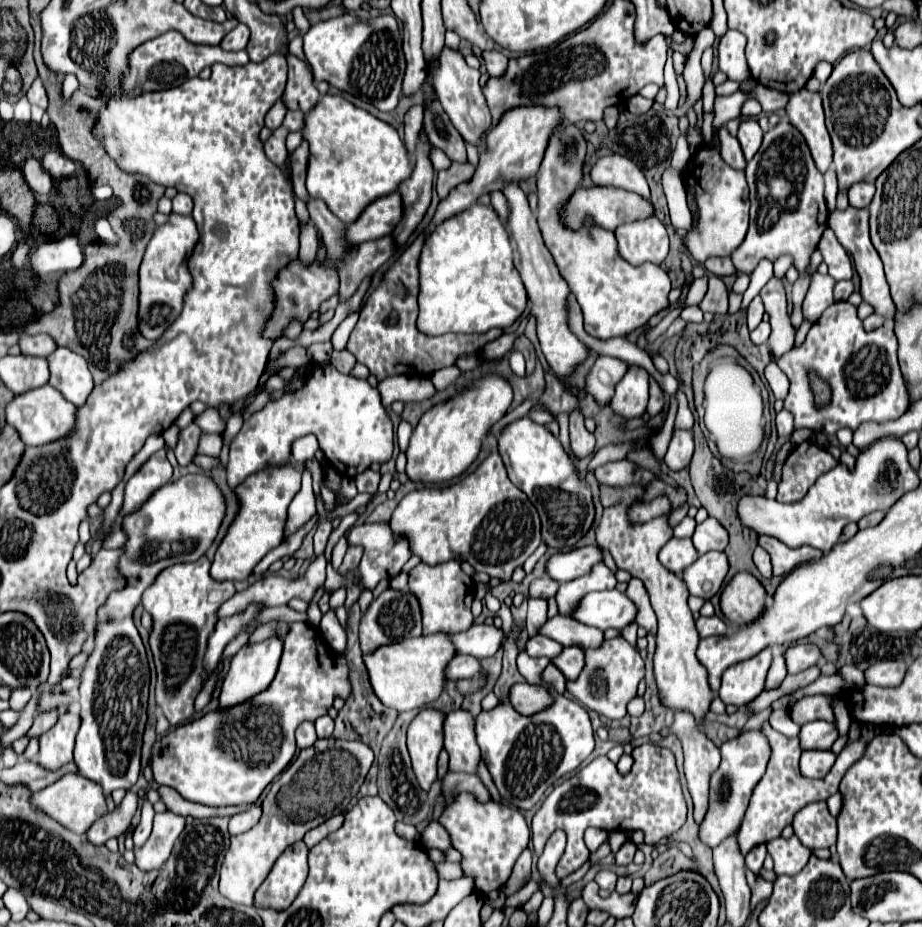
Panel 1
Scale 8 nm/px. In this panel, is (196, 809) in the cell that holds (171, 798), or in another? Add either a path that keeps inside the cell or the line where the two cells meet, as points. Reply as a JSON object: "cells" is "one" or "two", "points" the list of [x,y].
{"cells":"one","points":[[184,806]]}

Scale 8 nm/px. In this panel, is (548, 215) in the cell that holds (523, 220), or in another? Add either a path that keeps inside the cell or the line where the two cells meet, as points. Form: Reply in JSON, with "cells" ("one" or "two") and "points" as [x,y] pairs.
{"cells":"two","points":[[535,213],[545,245],[551,252],[561,275],[563,275],[572,291]]}

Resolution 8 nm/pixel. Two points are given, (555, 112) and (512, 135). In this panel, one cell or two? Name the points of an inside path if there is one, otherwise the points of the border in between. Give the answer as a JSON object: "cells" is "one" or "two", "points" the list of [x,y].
{"cells":"one","points":[[533,127]]}

